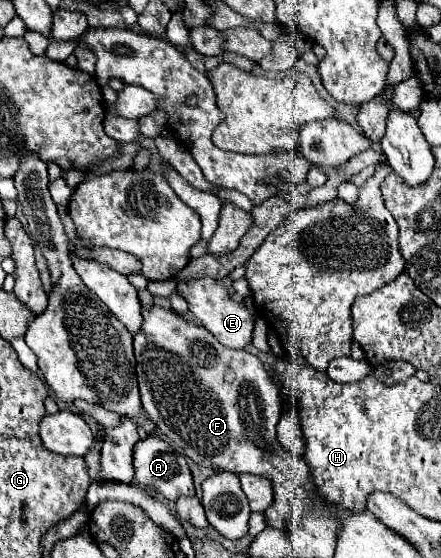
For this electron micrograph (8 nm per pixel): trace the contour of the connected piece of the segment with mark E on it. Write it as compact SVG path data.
M197 278L195 282L177 282L177 290L187 300L191 314L205 326L223 346L229 348L245 348L251 344L255 314L245 306L245 302L231 300L229 292L213 278Z

